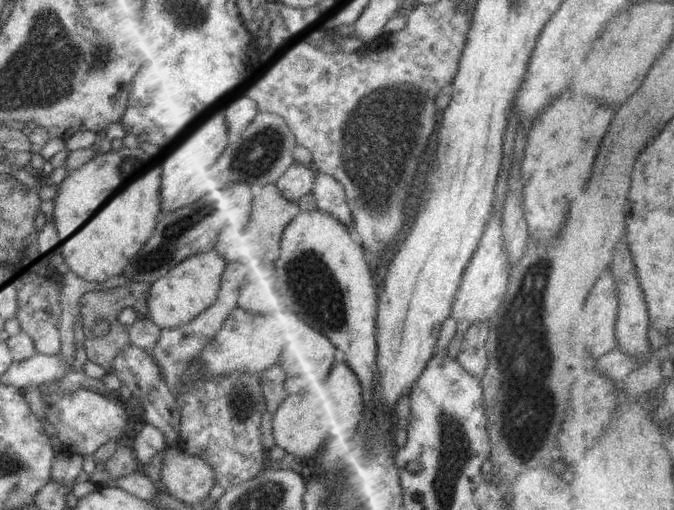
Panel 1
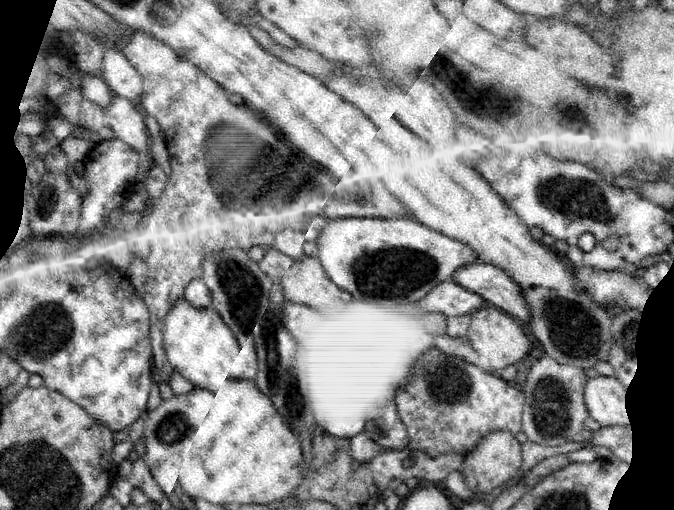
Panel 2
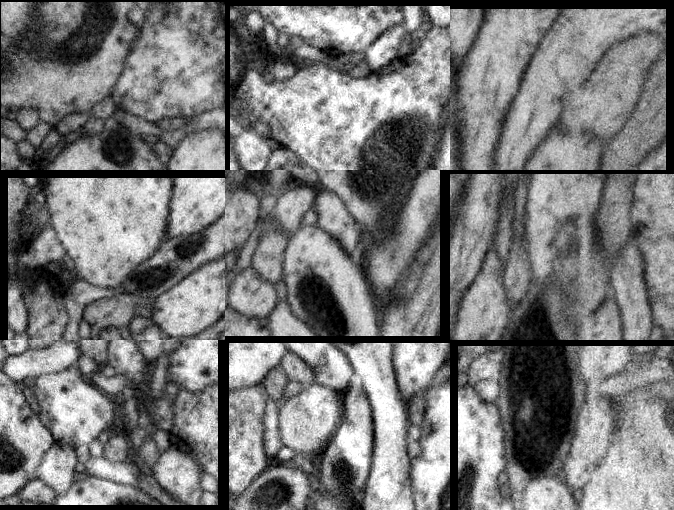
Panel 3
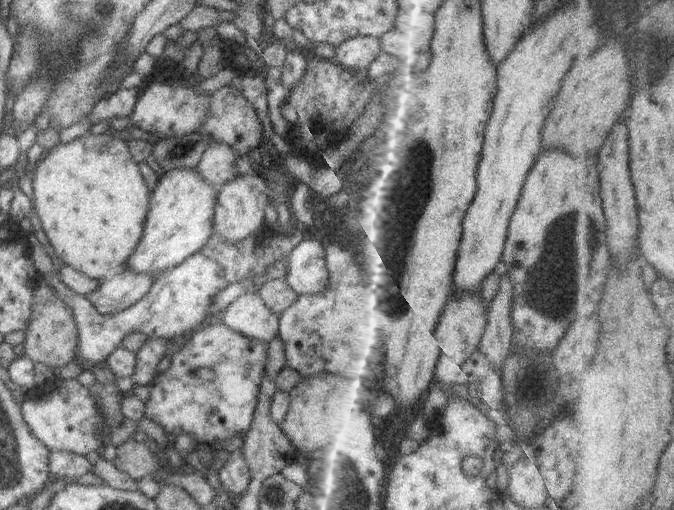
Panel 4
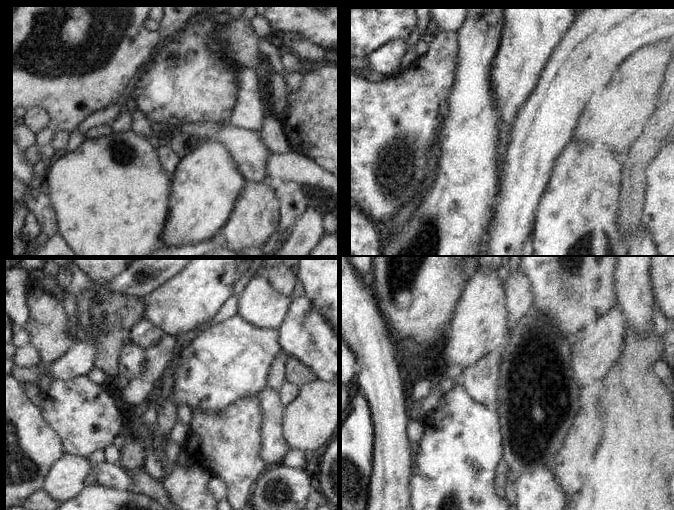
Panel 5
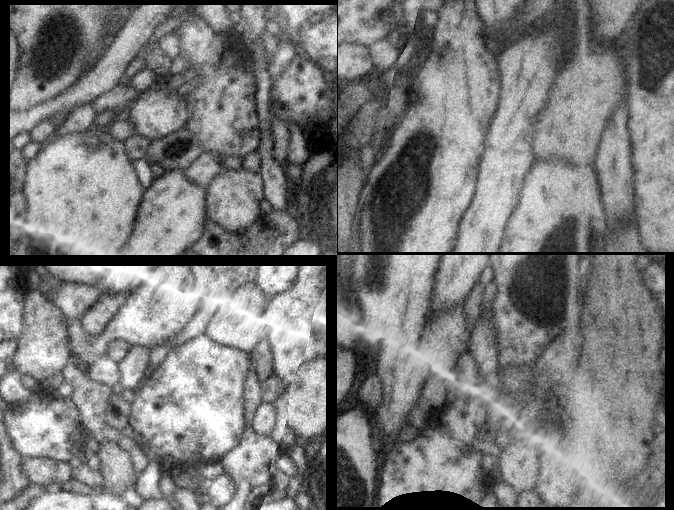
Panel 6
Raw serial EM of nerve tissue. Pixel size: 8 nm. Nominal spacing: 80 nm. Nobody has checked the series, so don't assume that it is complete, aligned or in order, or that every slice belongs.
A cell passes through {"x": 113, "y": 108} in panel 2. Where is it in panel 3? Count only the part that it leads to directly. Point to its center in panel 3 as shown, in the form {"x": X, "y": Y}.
{"x": 384, "y": 50}

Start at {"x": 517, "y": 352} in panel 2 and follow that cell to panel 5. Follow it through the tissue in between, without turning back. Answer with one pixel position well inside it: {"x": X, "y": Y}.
{"x": 311, "y": 419}

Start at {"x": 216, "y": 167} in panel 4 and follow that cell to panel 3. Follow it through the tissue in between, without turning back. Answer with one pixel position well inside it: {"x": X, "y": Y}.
{"x": 252, "y": 149}

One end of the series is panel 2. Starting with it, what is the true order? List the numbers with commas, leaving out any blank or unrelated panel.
2, 1, 3, 5, 4, 6

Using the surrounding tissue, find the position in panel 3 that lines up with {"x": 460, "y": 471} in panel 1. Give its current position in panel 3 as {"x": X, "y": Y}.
{"x": 474, "y": 488}

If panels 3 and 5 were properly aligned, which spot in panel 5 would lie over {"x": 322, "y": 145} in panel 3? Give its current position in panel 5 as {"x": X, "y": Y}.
{"x": 330, "y": 146}

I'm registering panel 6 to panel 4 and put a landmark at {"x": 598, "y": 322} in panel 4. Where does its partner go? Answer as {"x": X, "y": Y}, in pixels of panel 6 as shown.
{"x": 589, "y": 319}

